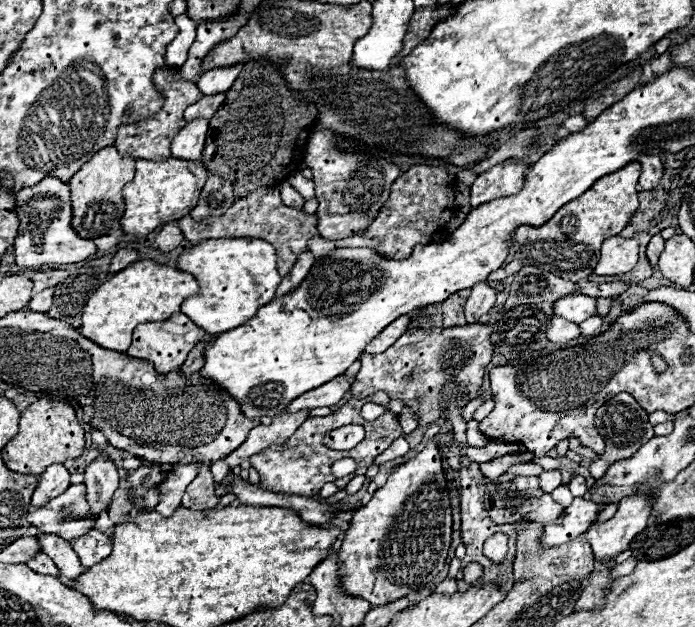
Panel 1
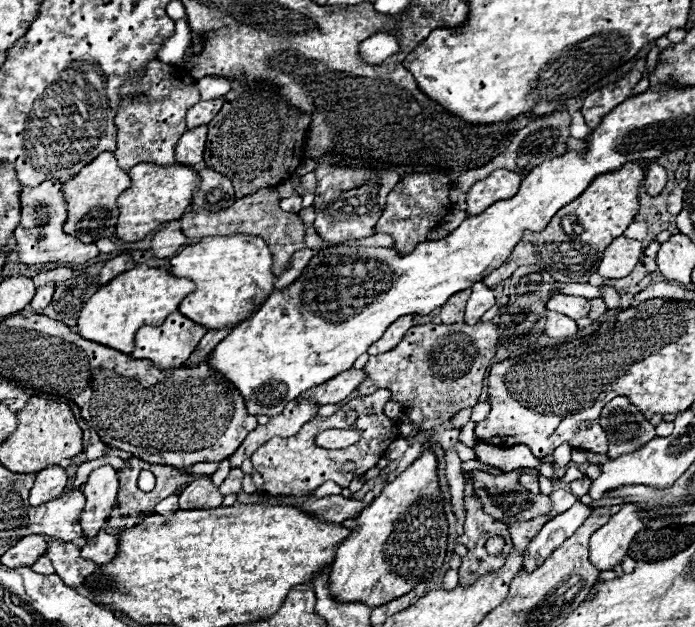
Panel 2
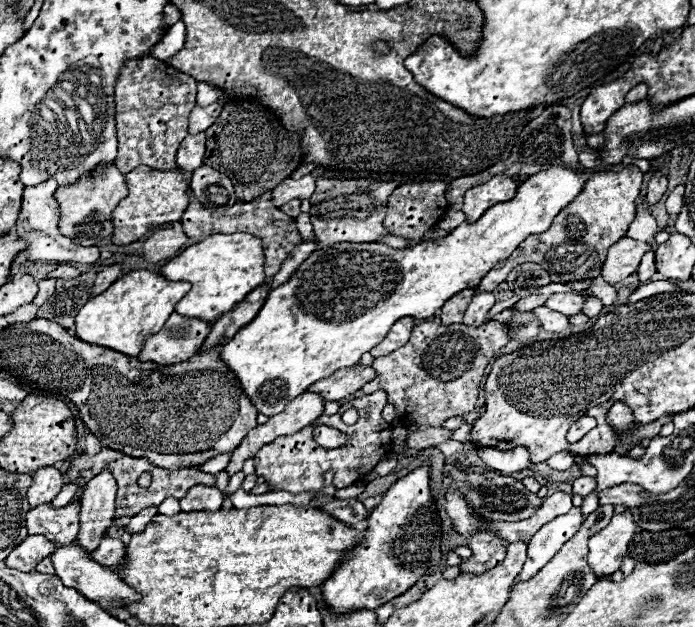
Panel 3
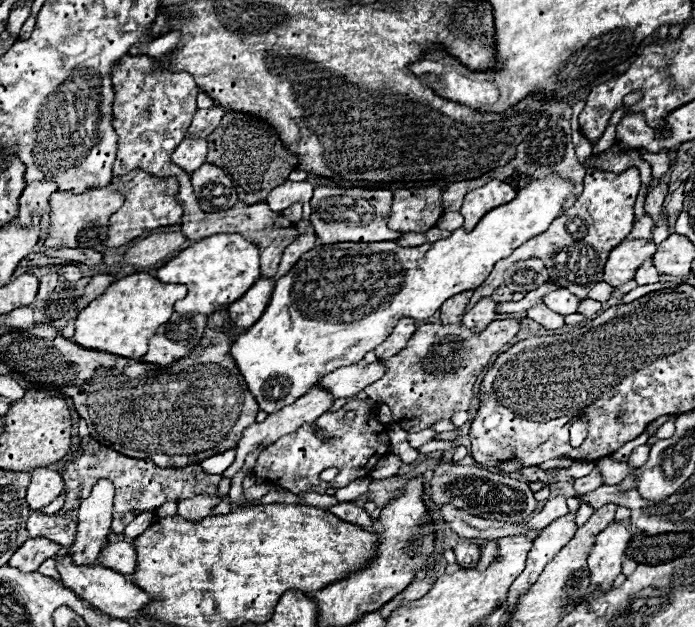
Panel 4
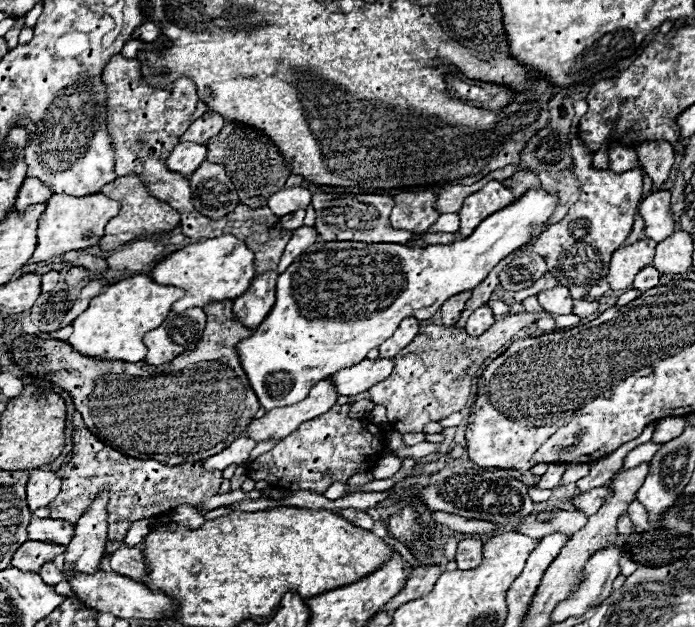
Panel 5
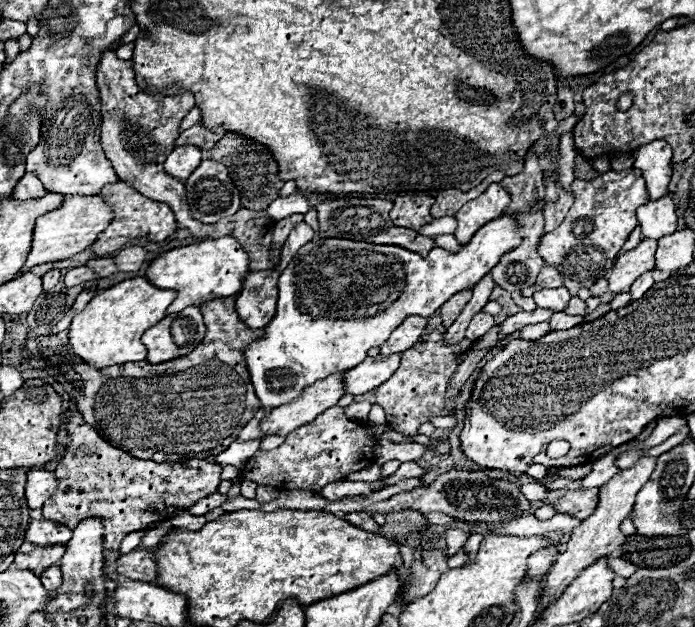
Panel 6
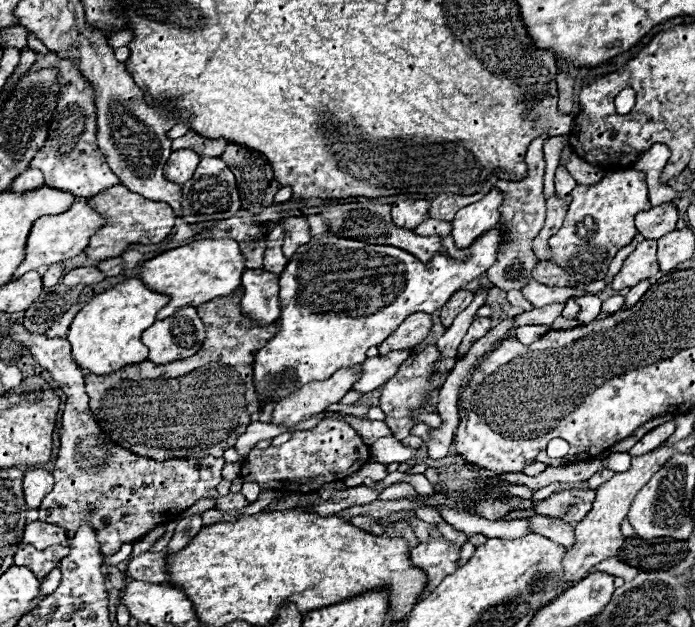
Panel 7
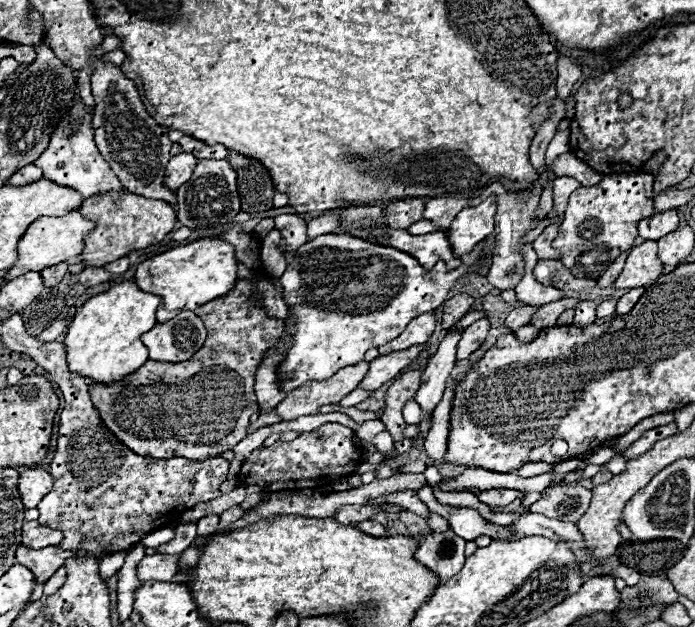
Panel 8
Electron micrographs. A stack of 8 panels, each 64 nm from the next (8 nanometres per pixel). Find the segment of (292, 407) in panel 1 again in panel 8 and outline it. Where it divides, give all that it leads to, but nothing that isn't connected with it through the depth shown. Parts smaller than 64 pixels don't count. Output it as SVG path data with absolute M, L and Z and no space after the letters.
M424 344L416 346L416 348L408 348L404 352L390 352L388 356L378 356L370 362L368 374L364 376L364 380L360 382L360 388L372 392L378 390L382 384L390 382L392 378L396 378L410 362L420 358L420 352L424 350Z

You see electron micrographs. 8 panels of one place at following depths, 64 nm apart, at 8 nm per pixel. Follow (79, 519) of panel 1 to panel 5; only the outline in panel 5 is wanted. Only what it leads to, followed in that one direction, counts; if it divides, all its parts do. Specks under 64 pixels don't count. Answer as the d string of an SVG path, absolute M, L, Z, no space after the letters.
M32 518L28 524L28 540L56 540L56 544L68 544L74 536L74 526L66 520Z

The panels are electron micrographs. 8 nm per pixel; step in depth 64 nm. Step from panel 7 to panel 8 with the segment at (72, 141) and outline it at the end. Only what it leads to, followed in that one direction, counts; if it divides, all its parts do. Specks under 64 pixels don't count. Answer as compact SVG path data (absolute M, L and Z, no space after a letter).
M78 86L72 88L72 108L64 114L60 124L56 126L48 148L40 154L40 158L34 162L38 168L44 170L44 178L52 180L54 184L68 186L76 190L82 198L94 196L94 194L104 194L110 190L120 190L124 188L120 180L114 176L106 160L100 156L96 144L94 144L94 128L92 128L92 112L86 110L86 104L78 96Z

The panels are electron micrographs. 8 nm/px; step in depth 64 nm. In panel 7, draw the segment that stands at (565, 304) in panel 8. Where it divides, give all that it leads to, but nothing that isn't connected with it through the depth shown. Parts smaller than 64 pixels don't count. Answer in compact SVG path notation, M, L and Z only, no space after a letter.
M552 304L548 308L534 308L530 312L522 312L514 318L512 330L516 330L518 326L524 326L524 324L536 324L536 326L546 324L546 326L550 326L554 322L554 318L560 316L560 312L562 312L560 304Z

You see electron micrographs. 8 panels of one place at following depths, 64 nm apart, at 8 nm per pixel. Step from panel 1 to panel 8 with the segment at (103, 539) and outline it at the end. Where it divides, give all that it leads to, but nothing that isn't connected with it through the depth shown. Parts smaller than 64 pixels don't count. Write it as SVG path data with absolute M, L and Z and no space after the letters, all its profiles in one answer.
M180 554L144 556L136 566L136 574L144 582L148 582L148 580L172 582L172 576L176 576L176 570L178 570L178 558L180 558Z

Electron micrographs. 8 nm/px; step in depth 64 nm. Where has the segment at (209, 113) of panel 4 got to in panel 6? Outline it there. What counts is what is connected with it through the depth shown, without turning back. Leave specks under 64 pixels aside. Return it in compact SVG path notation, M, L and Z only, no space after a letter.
M194 124L192 128L188 128L188 130L184 130L180 136L178 136L178 140L176 140L176 144L196 144L198 148L204 148L204 150L210 150L212 148L212 144L216 144L216 140L220 140L220 136L224 134L224 130L218 130L218 132L212 132L212 130L208 130L204 124Z

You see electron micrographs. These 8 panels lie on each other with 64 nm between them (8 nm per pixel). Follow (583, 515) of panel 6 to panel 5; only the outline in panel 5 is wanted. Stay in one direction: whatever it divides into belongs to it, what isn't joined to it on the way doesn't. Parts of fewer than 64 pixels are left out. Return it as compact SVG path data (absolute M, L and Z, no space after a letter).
M600 486L600 488L588 490L588 492L582 492L582 494L574 496L574 498L570 498L570 502L572 502L576 508L580 508L582 512L586 512L586 514L590 516L590 514L594 514L594 512L604 504L604 500L610 498L610 496L612 496L612 488Z

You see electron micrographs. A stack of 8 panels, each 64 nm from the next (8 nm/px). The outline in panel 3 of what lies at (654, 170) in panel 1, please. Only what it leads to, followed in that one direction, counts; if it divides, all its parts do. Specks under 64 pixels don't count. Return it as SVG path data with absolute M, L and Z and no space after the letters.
M658 170L658 172L652 174L652 178L650 178L650 182L648 182L646 200L648 200L650 204L654 204L654 202L658 202L658 200L662 198L664 192L666 192L666 176Z

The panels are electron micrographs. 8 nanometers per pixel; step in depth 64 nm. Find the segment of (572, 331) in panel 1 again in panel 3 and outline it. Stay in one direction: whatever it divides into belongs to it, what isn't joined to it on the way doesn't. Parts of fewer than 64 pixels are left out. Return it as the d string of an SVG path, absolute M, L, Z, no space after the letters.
M544 306L536 308L536 310L534 310L534 314L538 316L538 320L542 322L542 328L544 328L546 332L554 332L554 334L562 334L564 330L572 328L572 324L570 324L570 320L568 320L566 316L558 314L558 312L552 312L552 310L544 308Z

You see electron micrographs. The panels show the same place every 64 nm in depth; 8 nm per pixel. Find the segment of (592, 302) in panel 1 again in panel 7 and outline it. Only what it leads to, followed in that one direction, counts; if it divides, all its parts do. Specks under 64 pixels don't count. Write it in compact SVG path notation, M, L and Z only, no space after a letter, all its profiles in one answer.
M530 280L526 288L522 288L526 300L530 300L536 308L548 304L566 304L566 300L574 294L572 288L556 288L556 286L542 286L536 280Z

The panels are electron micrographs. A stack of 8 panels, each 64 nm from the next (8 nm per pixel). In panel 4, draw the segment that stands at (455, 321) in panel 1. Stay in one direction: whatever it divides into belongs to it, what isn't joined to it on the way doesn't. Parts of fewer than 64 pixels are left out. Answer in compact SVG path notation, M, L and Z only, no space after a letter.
M468 290L468 292L460 292L460 294L452 296L452 298L448 298L448 300L442 304L442 308L440 308L440 312L442 312L442 316L440 316L442 324L458 324L458 322L462 322L464 310L466 310L472 294L474 294L474 292Z

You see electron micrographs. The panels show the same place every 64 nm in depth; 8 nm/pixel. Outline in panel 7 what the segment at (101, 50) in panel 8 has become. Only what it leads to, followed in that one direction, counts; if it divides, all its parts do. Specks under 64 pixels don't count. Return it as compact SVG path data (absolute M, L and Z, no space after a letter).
M122 30L116 34L113 34L108 39L108 44L113 49L116 49L122 46L127 46L129 42L132 40L132 38L133 38L132 30Z

